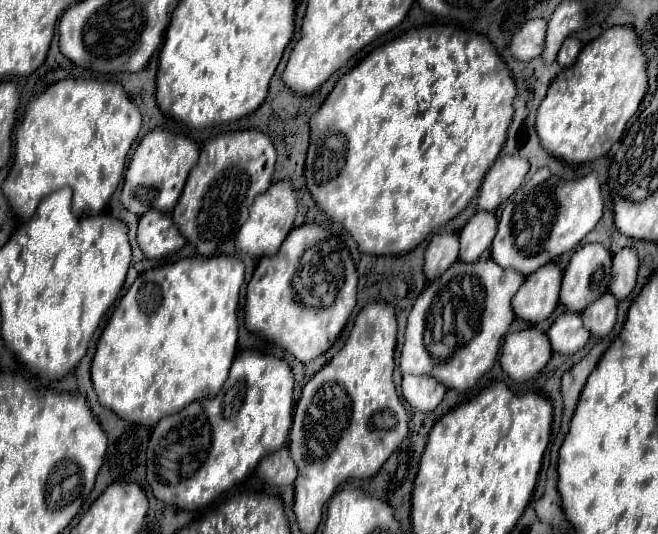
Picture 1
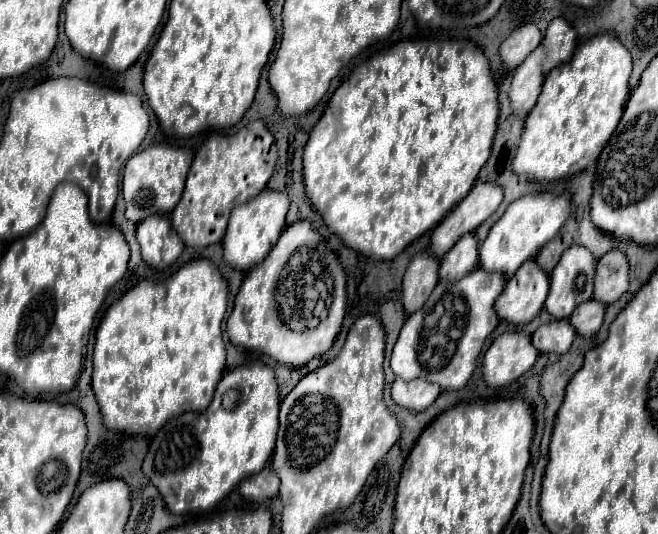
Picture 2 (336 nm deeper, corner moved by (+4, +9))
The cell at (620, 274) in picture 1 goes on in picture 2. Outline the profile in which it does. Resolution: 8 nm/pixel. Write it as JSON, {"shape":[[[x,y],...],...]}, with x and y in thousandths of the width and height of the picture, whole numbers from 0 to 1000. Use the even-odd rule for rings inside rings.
{"shape":[[[927,468],[909,487],[903,558],[915,569],[936,566],[954,543],[954,487],[945,468]]]}

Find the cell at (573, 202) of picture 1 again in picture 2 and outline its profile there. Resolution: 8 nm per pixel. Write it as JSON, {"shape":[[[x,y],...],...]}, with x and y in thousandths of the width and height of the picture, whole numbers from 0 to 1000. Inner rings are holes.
{"shape":[[[802,363],[778,378],[763,408],[745,427],[742,446],[729,464],[729,502],[739,509],[760,506],[775,521],[793,498],[793,491],[812,483],[821,461],[845,442],[857,419],[857,408],[863,408],[863,386],[866,378],[860,363]]]}

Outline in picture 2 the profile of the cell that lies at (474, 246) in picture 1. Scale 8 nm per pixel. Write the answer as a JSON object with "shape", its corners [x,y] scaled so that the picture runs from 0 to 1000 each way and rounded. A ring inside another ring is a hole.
{"shape":[[[705,438],[669,487],[669,524],[699,524],[726,494],[726,449],[720,438]]]}

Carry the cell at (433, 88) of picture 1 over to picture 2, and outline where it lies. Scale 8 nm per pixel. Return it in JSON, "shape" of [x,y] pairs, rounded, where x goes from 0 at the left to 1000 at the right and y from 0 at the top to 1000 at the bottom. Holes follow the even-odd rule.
{"shape":[[[609,75],[590,90],[574,96],[547,120],[532,139],[529,150],[517,157],[508,172],[508,191],[502,184],[489,221],[471,247],[471,262],[462,277],[462,348],[465,367],[474,386],[489,404],[492,419],[517,442],[517,449],[535,468],[568,483],[568,487],[596,487],[605,479],[626,449],[660,427],[720,348],[729,315],[739,307],[748,258],[754,251],[754,221],[757,221],[757,169],[748,150],[742,112],[733,94],[714,75]]]}

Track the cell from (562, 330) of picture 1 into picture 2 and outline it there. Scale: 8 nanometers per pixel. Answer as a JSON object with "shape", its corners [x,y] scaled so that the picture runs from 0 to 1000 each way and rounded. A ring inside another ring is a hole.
{"shape":[[[839,599],[833,607],[824,607],[809,625],[809,644],[824,663],[860,663],[875,633],[875,622],[869,618],[863,599]]]}

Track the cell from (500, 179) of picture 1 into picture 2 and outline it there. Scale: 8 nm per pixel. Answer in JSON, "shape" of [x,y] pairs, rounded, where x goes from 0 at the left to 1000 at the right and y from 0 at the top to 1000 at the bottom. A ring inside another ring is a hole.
{"shape":[[[723,341],[711,367],[660,427],[653,442],[653,468],[672,483],[699,442],[720,434],[763,378],[763,352],[748,341]]]}

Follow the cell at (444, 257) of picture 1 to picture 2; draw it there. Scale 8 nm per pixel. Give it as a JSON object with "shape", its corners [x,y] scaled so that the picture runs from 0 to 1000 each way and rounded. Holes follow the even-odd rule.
{"shape":[[[650,468],[632,476],[617,502],[611,524],[611,569],[617,588],[629,588],[644,573],[653,547],[666,532],[666,483]]]}

